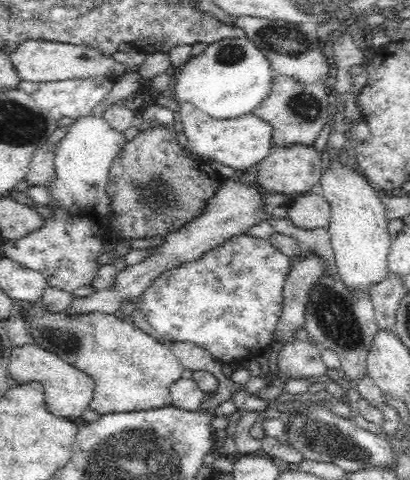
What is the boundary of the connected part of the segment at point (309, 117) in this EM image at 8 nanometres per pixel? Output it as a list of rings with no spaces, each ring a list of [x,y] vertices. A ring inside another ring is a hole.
[[[274,75],[269,96],[257,106],[253,115],[271,125],[270,142],[274,147],[288,145],[312,146],[330,120],[333,109],[328,105],[328,92],[322,83],[303,85],[291,77]]]

